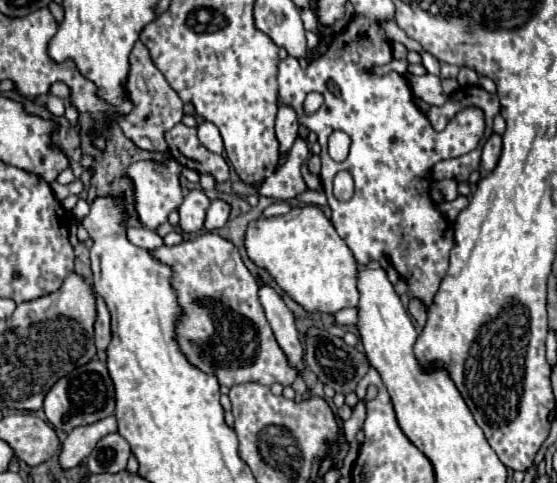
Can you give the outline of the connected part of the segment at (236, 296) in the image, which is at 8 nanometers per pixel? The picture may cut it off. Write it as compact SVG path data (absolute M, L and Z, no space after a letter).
M208 232L194 240L180 242L172 248L156 248L150 254L154 256L154 260L172 268L170 282L174 284L178 306L182 308L182 316L176 328L176 340L190 364L210 376L216 376L218 382L228 388L242 382L256 382L262 386L272 386L274 382L280 382L282 386L290 386L296 380L298 374L288 366L288 360L274 340L274 332L262 312L262 304L258 300L258 284L244 266L232 242L220 238L216 232Z

